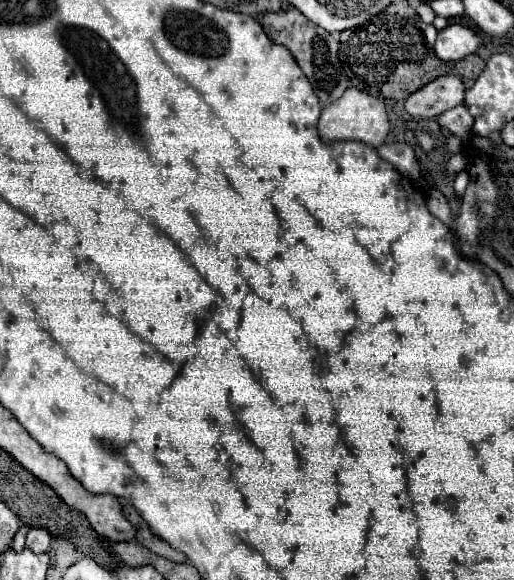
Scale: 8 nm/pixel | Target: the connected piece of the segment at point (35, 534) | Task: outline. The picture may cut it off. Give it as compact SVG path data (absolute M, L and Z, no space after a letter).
M29 529L27 533L27 547L33 551L33 553L45 553L49 549L49 533L45 529Z

